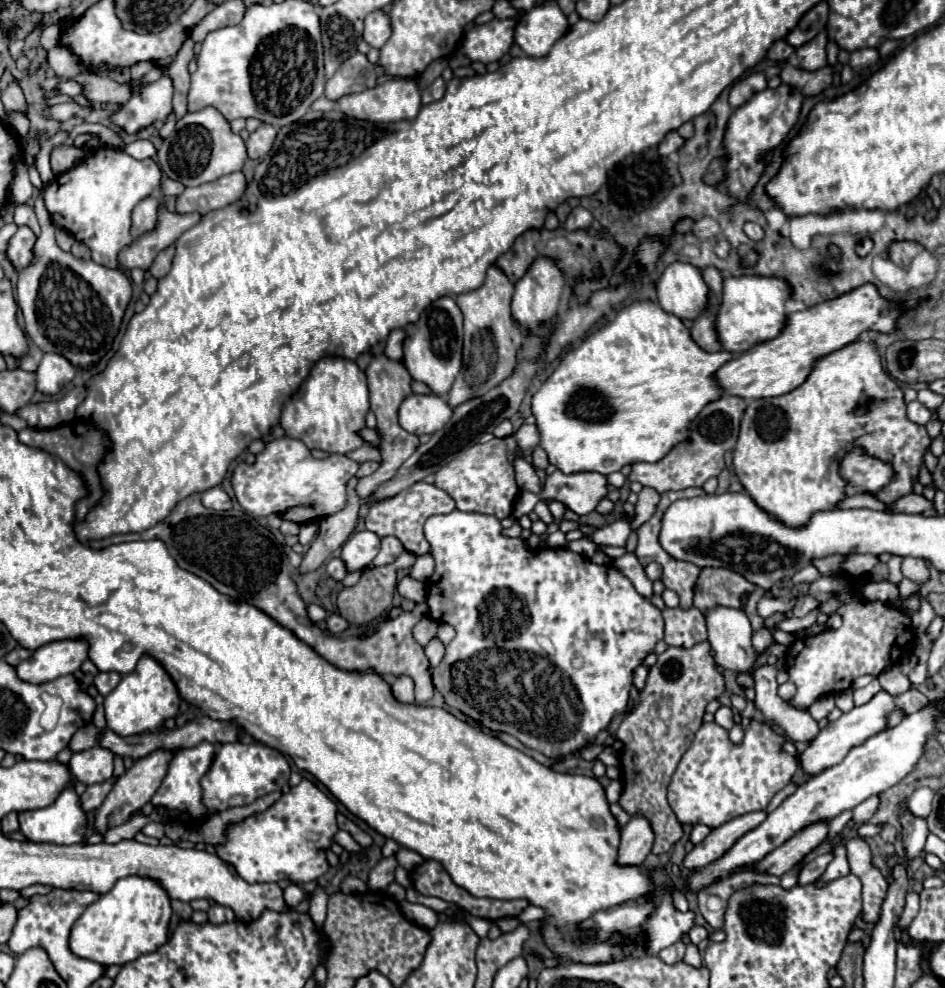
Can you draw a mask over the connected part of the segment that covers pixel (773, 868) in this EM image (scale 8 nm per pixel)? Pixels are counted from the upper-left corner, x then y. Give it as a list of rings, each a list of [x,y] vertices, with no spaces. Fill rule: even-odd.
[[[820,821],[820,825],[810,825],[808,829],[802,829],[792,839],[788,839],[782,847],[774,849],[754,867],[754,873],[770,873],[776,877],[782,877],[786,871],[790,871],[794,865],[798,865],[812,849],[816,849],[828,835],[828,823]]]

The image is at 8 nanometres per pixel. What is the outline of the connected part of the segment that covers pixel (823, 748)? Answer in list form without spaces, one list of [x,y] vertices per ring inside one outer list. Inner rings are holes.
[[[910,689],[910,691],[902,693],[900,697],[892,697],[886,691],[880,691],[870,703],[866,703],[862,707],[854,707],[850,713],[844,713],[838,721],[828,723],[828,727],[824,727],[818,733],[818,737],[814,741],[810,741],[810,745],[806,747],[806,751],[798,755],[798,761],[802,765],[802,771],[806,775],[818,775],[818,773],[822,773],[824,769],[840,763],[852,747],[864,743],[868,737],[872,737],[880,729],[884,729],[886,727],[886,717],[888,717],[888,713],[892,709],[902,707],[904,713],[914,713],[916,709],[920,709],[920,705],[926,705],[926,703],[928,703],[928,697],[924,693],[920,693],[918,689]]]

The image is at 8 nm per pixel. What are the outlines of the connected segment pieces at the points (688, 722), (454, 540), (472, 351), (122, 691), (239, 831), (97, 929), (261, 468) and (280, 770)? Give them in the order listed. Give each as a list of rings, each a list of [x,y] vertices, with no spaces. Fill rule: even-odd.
[[[706,641],[704,645],[694,645],[692,649],[668,647],[662,655],[658,655],[656,665],[650,667],[646,687],[620,723],[620,731],[614,735],[614,739],[622,743],[618,757],[624,789],[618,803],[630,817],[642,815],[648,819],[656,837],[652,847],[652,853],[656,855],[670,851],[672,845],[684,835],[680,821],[666,801],[666,789],[676,765],[692,745],[696,729],[702,725],[706,705],[718,699],[724,691],[726,681],[718,671]]]
[[[454,509],[448,515],[430,517],[424,525],[424,533],[426,533],[428,543],[432,543],[432,555],[434,555],[434,561],[436,561],[436,569],[434,569],[432,577],[428,579],[428,597],[426,597],[428,615],[438,623],[448,623],[456,629],[456,637],[446,647],[446,655],[444,655],[442,663],[436,669],[432,669],[432,681],[434,681],[436,689],[444,695],[444,701],[450,707],[458,709],[460,713],[464,713],[466,717],[472,717],[474,721],[480,721],[490,731],[510,733],[510,735],[518,737],[524,747],[536,749],[536,751],[544,753],[546,757],[564,757],[564,755],[570,755],[572,751],[576,751],[580,747],[592,745],[594,737],[602,729],[608,727],[612,717],[618,715],[618,713],[624,713],[624,709],[628,705],[628,693],[632,689],[634,669],[638,665],[642,665],[644,659],[650,653],[654,653],[656,643],[660,639],[664,639],[664,621],[662,621],[660,609],[654,607],[650,603],[650,599],[640,595],[634,589],[632,581],[626,575],[622,575],[614,565],[596,565],[588,557],[578,555],[574,551],[568,551],[564,547],[526,549],[526,545],[520,537],[512,539],[512,537],[502,535],[502,525],[500,525],[500,521],[496,521],[496,517],[484,517],[480,513],[462,513],[462,511]],[[478,651],[480,651],[480,711],[476,707],[468,705],[458,693],[454,693],[450,689],[450,667],[454,663],[466,661],[468,657],[474,657]]]
[[[492,265],[482,287],[456,297],[456,303],[463,313],[464,351],[462,371],[458,373],[448,393],[450,407],[458,407],[470,399],[486,395],[514,373],[518,363],[518,349],[522,347],[522,331],[510,315],[512,293],[514,285],[504,277],[504,273],[500,273],[500,269],[496,269],[496,265]]]
[[[142,657],[134,673],[124,675],[118,687],[104,699],[106,727],[120,737],[156,731],[164,725],[166,719],[176,717],[178,709],[180,709],[180,697],[176,685],[170,679],[170,675],[164,671],[164,667],[152,657]]]
[[[302,779],[300,785],[284,793],[266,811],[254,813],[238,823],[230,823],[226,827],[226,841],[216,845],[216,855],[230,863],[248,883],[276,883],[282,879],[308,883],[328,871],[330,865],[326,861],[326,851],[330,849],[330,837],[334,843],[336,831],[336,803],[328,799],[312,781]]]
[[[124,877],[98,901],[86,907],[70,931],[70,951],[76,957],[96,961],[104,967],[126,965],[144,953],[150,953],[168,941],[168,923],[172,907],[168,893],[158,881],[144,877]]]
[[[280,437],[266,443],[264,451],[256,455],[256,461],[248,465],[238,463],[232,473],[232,489],[236,501],[244,511],[256,517],[268,517],[272,513],[298,525],[312,523],[330,517],[346,507],[346,483],[356,475],[360,463],[348,455],[330,455],[328,459],[314,459],[310,449],[292,437]]]
[[[226,743],[216,753],[216,763],[202,777],[204,805],[210,811],[226,811],[230,807],[250,805],[254,799],[282,789],[290,779],[290,765],[286,757],[260,743]]]

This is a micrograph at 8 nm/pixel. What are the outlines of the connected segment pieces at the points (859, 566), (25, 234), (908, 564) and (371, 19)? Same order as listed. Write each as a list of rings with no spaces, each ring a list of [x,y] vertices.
[[[870,553],[868,555],[848,555],[842,569],[852,575],[864,575],[864,573],[870,573],[876,563],[878,563],[878,557],[874,557]]]
[[[26,225],[18,227],[14,237],[8,241],[6,257],[14,265],[16,271],[22,271],[34,261],[34,243],[36,243],[36,235]]]
[[[906,557],[904,563],[902,563],[902,573],[904,573],[904,577],[908,577],[912,581],[924,583],[928,579],[926,561],[920,561],[920,559],[914,559],[914,557]]]
[[[376,11],[370,13],[364,21],[364,41],[374,47],[380,49],[390,37],[390,21],[388,15],[384,11]]]

